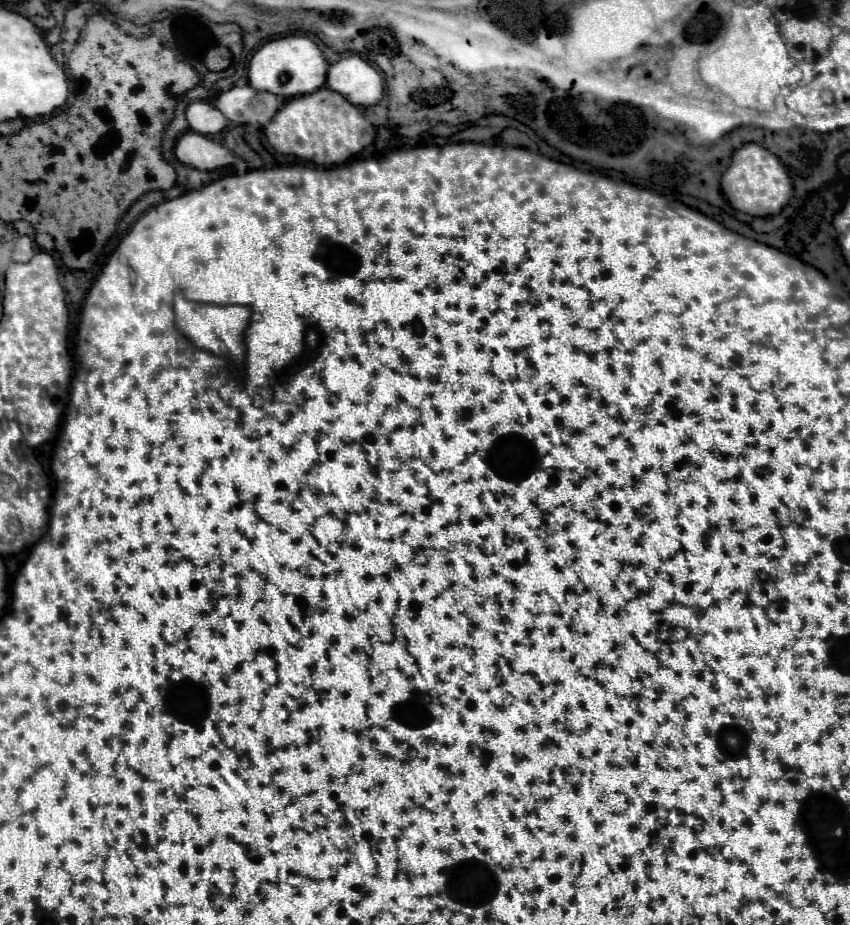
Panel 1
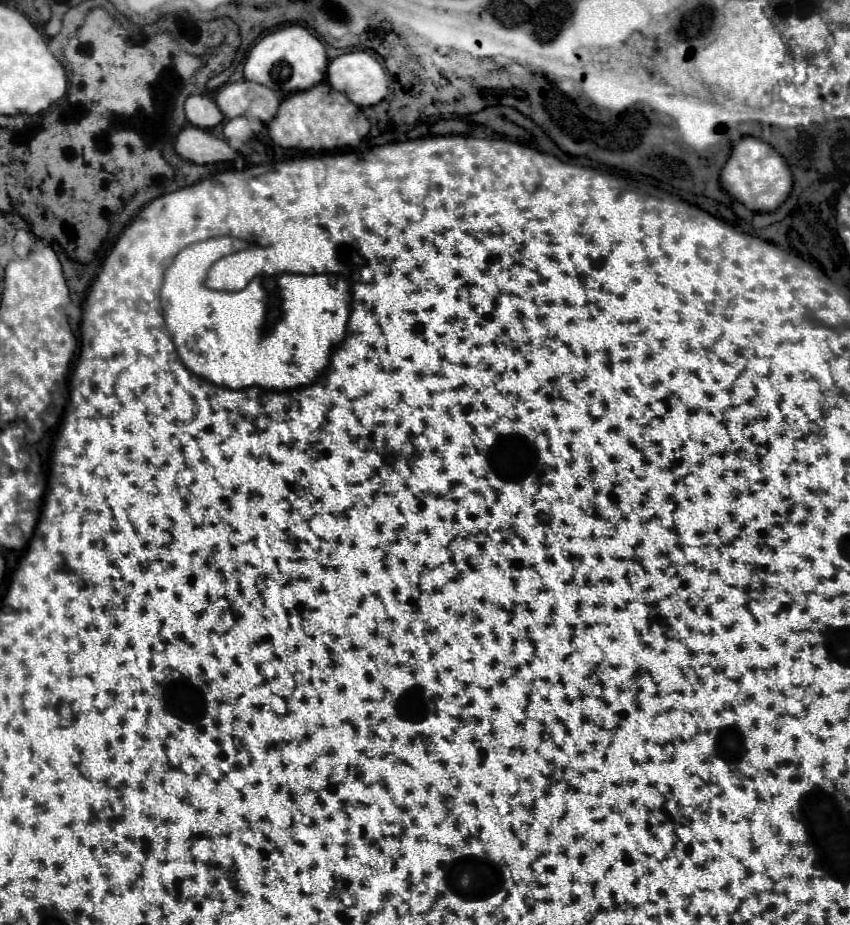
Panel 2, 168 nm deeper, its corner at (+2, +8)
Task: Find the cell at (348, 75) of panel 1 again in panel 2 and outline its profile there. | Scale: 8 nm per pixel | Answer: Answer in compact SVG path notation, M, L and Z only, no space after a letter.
M347 52L329 62L327 82L343 92L355 106L369 108L389 94L385 68L367 52Z

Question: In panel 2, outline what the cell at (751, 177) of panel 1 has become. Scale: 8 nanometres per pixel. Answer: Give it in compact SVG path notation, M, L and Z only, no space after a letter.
M745 136L733 146L733 152L721 170L721 186L753 212L775 212L781 202L789 198L793 176L789 174L789 166L785 164L783 156L773 146L759 138Z

